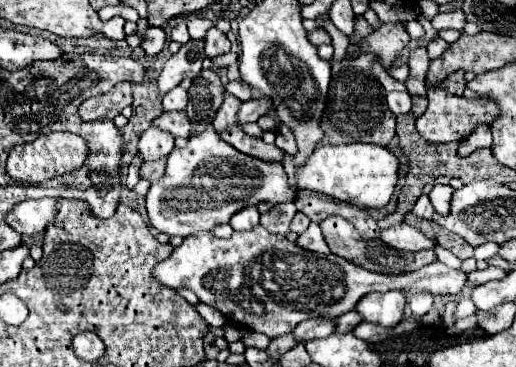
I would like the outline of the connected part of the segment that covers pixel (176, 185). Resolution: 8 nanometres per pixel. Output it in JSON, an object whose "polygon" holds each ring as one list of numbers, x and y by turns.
{"polygon":[[209,123,205,130,197,136,191,136,185,148,173,148,173,152,167,158,167,170,159,180,153,180,149,192,147,192,147,212,149,222,159,232,167,236,189,236,193,232,201,230,213,230,219,224,227,224,233,214,247,206,259,206,261,202,267,202,271,206,277,206,281,202,293,202,295,190,287,182,287,174,281,166,281,162,265,162,257,160,253,156,241,154,233,146,221,142,221,138,215,134,215,128]]}

